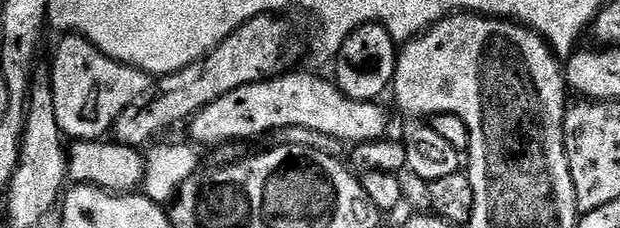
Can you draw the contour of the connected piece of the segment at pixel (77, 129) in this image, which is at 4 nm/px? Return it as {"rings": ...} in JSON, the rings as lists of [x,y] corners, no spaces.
{"rings":[[[66,33],[61,38],[54,51],[54,64],[48,67],[56,121],[63,136],[71,140],[102,139],[105,131],[107,134],[113,128],[120,113],[151,90],[151,76],[138,67],[129,67],[127,63],[108,57],[82,35]]]}

